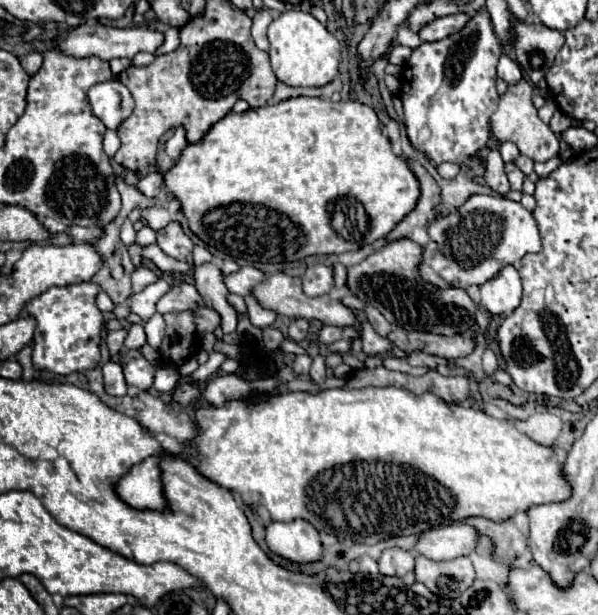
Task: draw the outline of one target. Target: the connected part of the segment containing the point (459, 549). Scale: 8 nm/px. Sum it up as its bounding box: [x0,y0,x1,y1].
[414,523,478,561]

